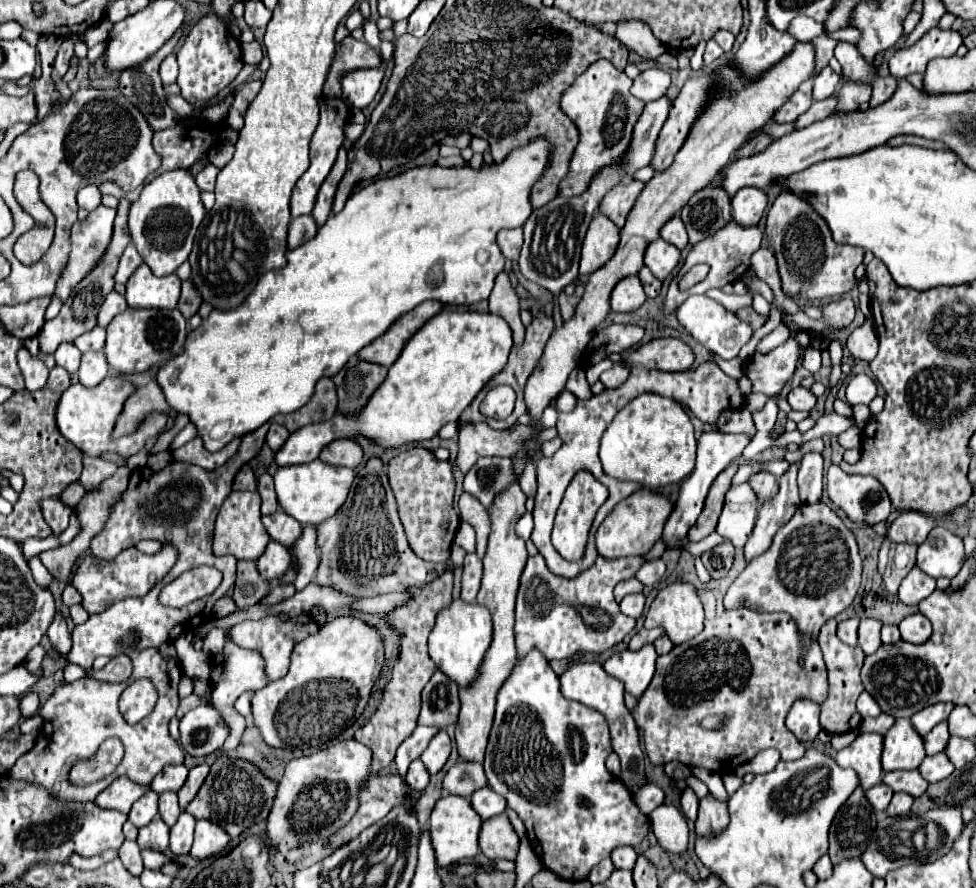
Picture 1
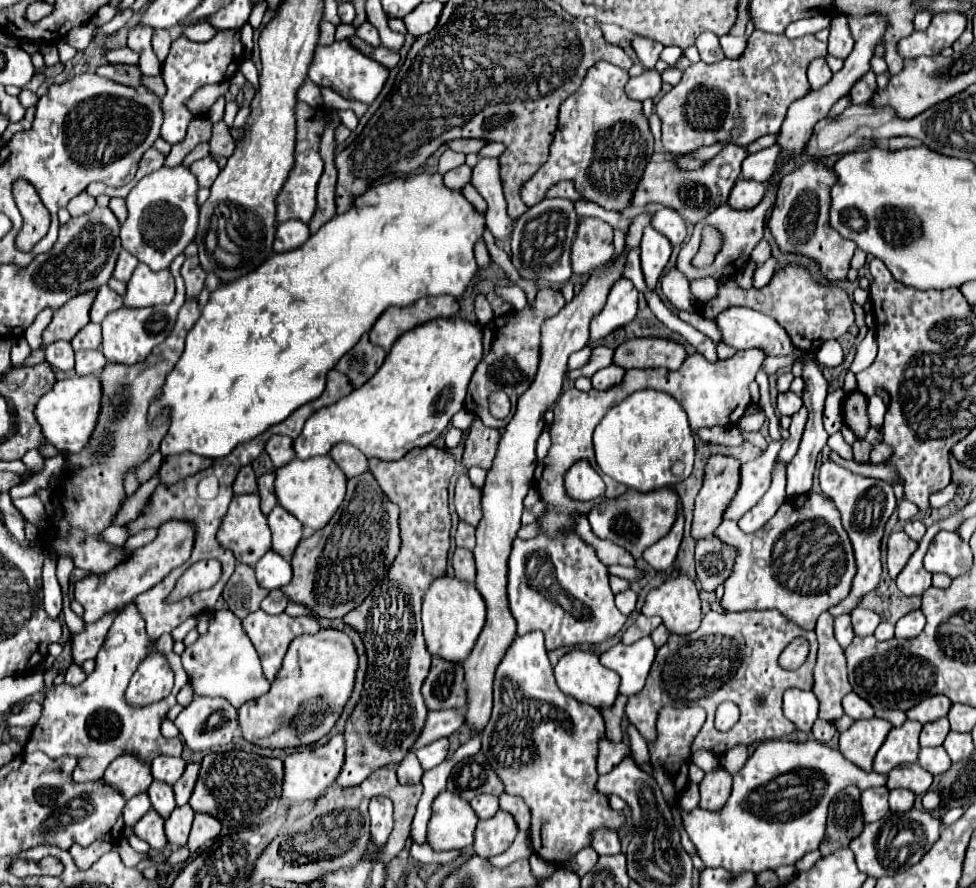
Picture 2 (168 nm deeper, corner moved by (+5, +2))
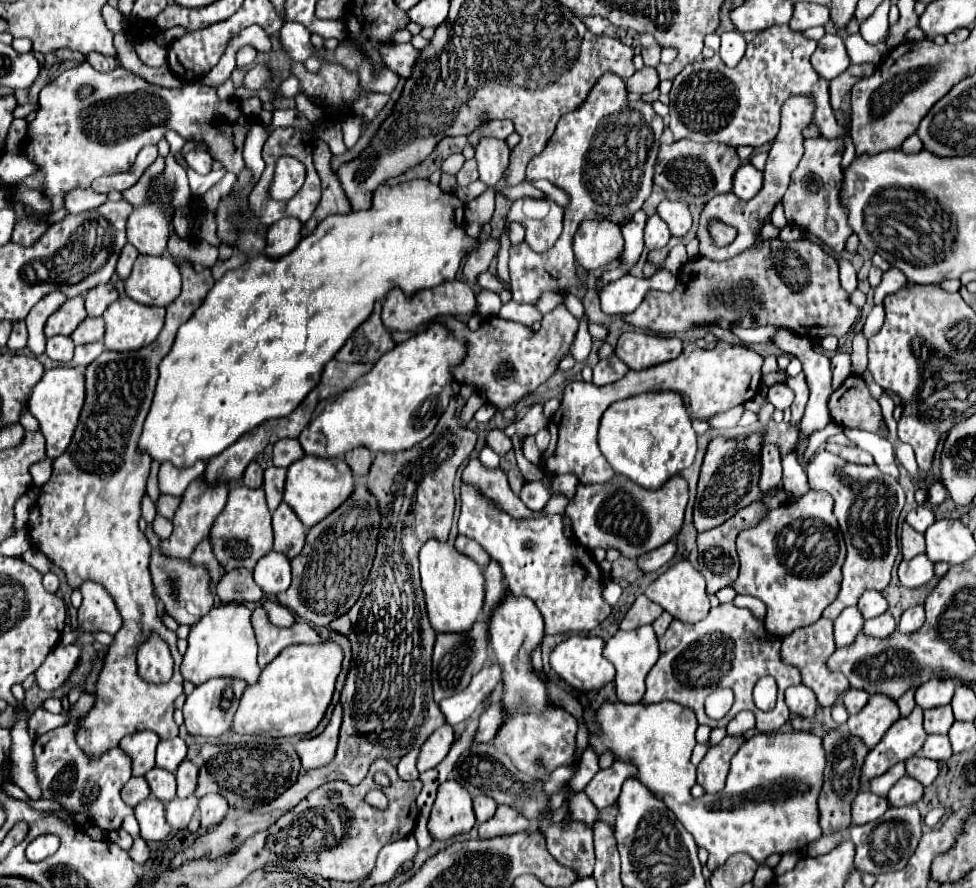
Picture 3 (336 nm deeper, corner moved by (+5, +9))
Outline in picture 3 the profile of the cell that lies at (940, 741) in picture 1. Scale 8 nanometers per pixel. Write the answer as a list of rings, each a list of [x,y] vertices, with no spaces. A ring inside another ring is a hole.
[[[949,705],[925,713],[925,731],[929,735],[947,735],[951,725],[953,725],[953,711]]]

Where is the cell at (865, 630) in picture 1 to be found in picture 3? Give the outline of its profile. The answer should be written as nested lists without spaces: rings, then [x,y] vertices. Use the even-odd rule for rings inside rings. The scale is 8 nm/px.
[[[867,591],[861,595],[857,607],[859,607],[863,619],[871,619],[871,617],[877,617],[887,611],[887,601],[879,591]]]

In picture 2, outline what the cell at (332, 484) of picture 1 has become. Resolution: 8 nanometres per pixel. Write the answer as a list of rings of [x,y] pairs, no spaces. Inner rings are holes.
[[[331,456],[309,458],[309,460],[295,458],[287,466],[277,468],[275,474],[277,474],[275,492],[277,492],[279,504],[287,508],[303,526],[311,526],[313,530],[325,528],[345,498],[347,478],[343,470],[339,470],[339,466],[333,462]]]

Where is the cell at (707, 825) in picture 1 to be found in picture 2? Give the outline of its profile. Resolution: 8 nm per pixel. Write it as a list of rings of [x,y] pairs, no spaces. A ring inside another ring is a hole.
[[[719,764],[715,770],[707,772],[699,784],[701,788],[701,808],[721,810],[731,794],[731,774]]]

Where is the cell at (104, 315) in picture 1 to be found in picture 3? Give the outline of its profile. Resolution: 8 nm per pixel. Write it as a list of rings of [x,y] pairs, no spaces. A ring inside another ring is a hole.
[[[107,283],[107,285],[99,285],[99,287],[93,287],[91,291],[87,291],[85,295],[85,309],[87,309],[87,315],[89,317],[99,317],[103,315],[103,311],[119,299],[119,293],[115,289],[113,283]]]

